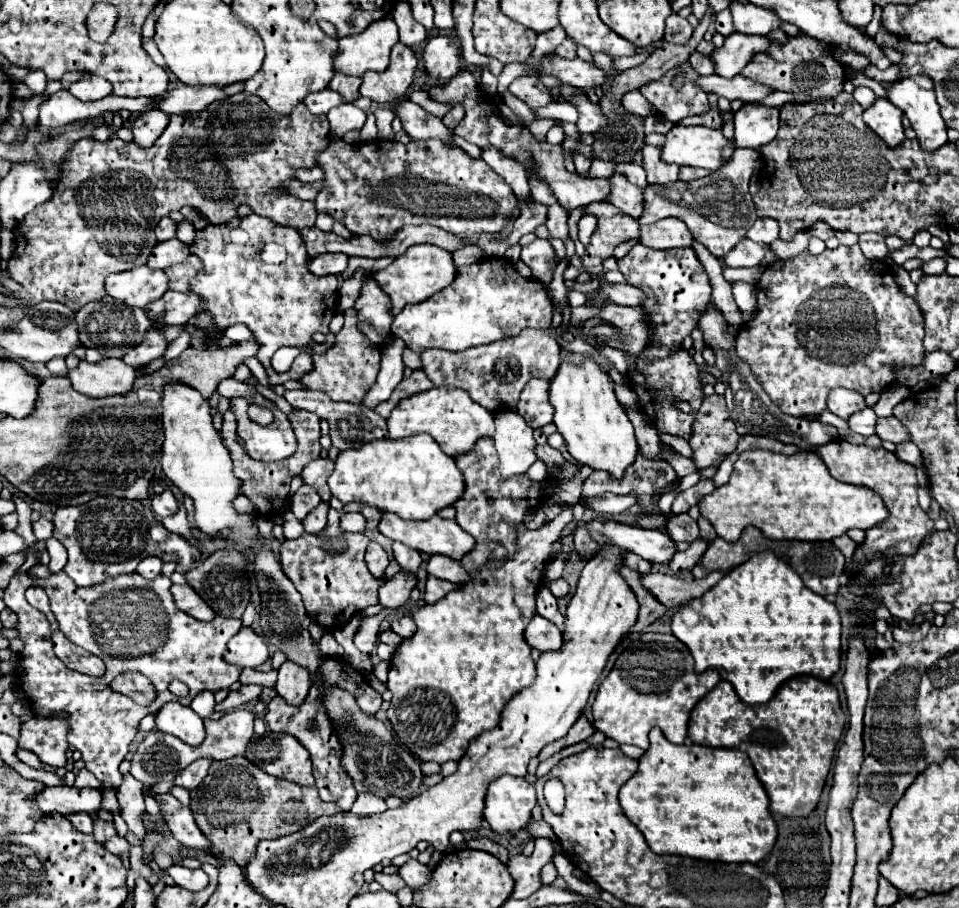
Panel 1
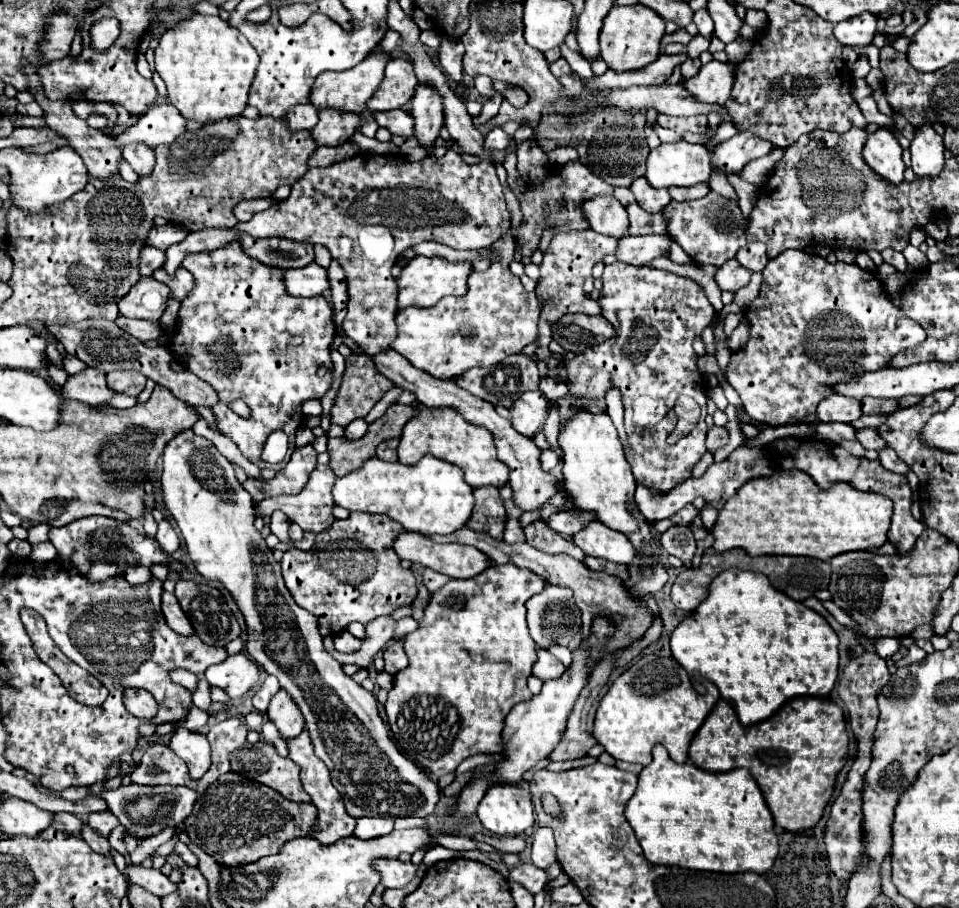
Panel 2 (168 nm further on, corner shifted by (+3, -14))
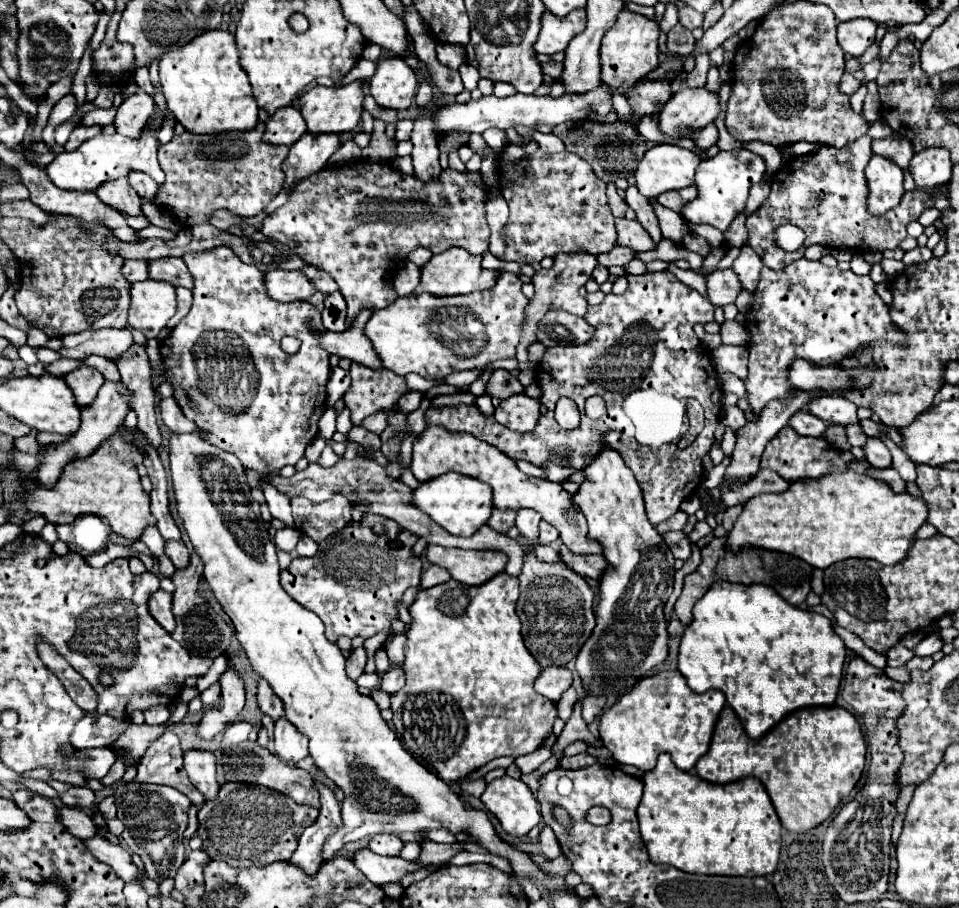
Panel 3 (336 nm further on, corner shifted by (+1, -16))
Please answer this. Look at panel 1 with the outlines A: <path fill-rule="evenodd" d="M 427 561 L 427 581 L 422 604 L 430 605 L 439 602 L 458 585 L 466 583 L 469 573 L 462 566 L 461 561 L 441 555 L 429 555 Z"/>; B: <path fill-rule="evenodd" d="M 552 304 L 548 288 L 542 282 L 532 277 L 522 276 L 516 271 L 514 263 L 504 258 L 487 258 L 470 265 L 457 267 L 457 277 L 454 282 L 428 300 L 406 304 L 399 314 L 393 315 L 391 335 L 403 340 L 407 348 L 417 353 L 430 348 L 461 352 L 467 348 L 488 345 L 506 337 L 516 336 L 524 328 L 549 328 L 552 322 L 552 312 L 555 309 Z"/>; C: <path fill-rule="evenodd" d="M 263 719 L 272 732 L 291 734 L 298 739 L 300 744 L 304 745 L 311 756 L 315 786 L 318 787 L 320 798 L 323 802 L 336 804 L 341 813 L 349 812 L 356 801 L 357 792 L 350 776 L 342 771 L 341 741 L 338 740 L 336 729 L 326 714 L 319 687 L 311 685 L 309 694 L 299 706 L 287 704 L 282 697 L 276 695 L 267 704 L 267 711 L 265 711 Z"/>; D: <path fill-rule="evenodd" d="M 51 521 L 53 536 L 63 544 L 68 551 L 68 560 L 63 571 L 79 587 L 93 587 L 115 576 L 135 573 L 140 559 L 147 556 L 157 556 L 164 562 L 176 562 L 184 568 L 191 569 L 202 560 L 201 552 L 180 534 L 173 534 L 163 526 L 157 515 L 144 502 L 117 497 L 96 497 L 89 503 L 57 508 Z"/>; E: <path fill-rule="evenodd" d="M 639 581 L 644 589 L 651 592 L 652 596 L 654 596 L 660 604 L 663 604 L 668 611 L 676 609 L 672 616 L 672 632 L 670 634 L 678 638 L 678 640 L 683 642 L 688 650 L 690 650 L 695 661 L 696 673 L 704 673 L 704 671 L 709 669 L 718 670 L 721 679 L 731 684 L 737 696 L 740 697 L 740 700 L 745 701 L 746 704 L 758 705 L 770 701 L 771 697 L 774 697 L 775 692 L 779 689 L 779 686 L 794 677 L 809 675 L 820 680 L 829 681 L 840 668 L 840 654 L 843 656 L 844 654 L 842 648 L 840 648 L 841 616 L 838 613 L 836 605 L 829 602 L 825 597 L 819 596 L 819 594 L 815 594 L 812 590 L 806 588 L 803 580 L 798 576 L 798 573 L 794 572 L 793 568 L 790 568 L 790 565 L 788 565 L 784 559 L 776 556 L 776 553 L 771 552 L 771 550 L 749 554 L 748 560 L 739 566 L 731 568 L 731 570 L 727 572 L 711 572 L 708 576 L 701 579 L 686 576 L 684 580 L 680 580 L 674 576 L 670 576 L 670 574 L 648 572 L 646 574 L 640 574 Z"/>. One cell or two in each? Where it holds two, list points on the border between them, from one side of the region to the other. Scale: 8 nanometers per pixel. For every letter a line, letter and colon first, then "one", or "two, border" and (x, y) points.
A: two, border (428, 575), (435, 575), (457, 585)
B: one
C: one
D: one
E: two, border (726, 572), (701, 596), (686, 600), (675, 608)

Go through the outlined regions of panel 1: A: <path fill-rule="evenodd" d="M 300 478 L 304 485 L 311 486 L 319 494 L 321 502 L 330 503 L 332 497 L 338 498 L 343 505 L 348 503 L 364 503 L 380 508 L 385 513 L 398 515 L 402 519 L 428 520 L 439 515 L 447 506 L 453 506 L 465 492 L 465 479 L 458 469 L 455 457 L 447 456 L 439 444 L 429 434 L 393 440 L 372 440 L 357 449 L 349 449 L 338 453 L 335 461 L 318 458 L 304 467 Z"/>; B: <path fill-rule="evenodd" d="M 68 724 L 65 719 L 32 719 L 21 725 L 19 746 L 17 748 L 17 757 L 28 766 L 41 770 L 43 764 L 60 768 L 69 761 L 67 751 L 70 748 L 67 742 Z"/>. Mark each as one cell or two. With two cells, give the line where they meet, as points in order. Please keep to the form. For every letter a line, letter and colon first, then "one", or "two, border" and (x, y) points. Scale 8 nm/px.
A: two, border (335, 461), (334, 469), (326, 481), (333, 496)
B: two, border (18, 746), (29, 749), (43, 763)

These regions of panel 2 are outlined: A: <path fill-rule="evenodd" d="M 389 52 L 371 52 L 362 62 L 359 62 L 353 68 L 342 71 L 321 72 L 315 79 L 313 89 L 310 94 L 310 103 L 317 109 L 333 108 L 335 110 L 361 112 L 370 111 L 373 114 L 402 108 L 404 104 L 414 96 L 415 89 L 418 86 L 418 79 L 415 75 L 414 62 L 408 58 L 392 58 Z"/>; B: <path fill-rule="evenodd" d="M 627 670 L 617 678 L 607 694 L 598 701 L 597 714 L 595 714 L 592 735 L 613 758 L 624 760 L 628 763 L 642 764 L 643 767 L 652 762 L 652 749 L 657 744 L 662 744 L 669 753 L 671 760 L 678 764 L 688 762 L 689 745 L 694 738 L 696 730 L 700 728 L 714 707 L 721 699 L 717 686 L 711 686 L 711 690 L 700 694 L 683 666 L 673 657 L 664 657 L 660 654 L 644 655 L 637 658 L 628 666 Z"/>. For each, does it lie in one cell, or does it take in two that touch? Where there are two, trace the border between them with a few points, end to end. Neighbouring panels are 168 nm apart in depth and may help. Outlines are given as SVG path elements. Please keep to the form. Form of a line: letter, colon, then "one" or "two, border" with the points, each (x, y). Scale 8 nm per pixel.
A: two, border (391, 57), (384, 67), (382, 80), (365, 103), (366, 110)
B: one

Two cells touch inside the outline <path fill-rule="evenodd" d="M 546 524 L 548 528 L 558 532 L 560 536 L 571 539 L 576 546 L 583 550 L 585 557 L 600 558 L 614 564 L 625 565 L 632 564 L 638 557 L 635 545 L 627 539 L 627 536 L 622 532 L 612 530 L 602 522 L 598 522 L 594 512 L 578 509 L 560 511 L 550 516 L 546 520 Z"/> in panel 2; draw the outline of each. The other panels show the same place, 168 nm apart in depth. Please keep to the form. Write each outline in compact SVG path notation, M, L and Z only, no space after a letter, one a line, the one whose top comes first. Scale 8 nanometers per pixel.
M572 509L553 514L546 520L546 524L560 536L571 539L573 534L580 532L583 527L587 527L594 520L598 520L594 512Z
M598 520L573 534L571 541L583 550L585 557L600 558L614 564L632 564L638 557L635 545L625 534L612 530Z

